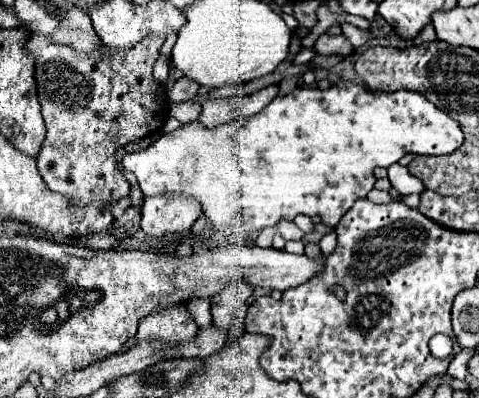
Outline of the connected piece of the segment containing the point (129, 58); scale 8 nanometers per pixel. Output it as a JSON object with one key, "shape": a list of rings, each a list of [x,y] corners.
{"shape":[[[41,35],[29,37],[27,51],[35,55],[37,95],[47,127],[47,137],[37,157],[37,169],[51,191],[65,195],[73,205],[79,207],[89,203],[113,205],[121,197],[129,195],[129,183],[123,177],[123,173],[117,171],[115,151],[125,147],[127,143],[133,143],[157,131],[167,119],[169,111],[167,95],[163,87],[151,77],[151,65],[155,63],[163,41],[165,41],[163,35],[149,35],[125,51],[103,47],[99,57],[99,55],[81,55],[67,45],[57,45],[49,41],[49,37]]]}

